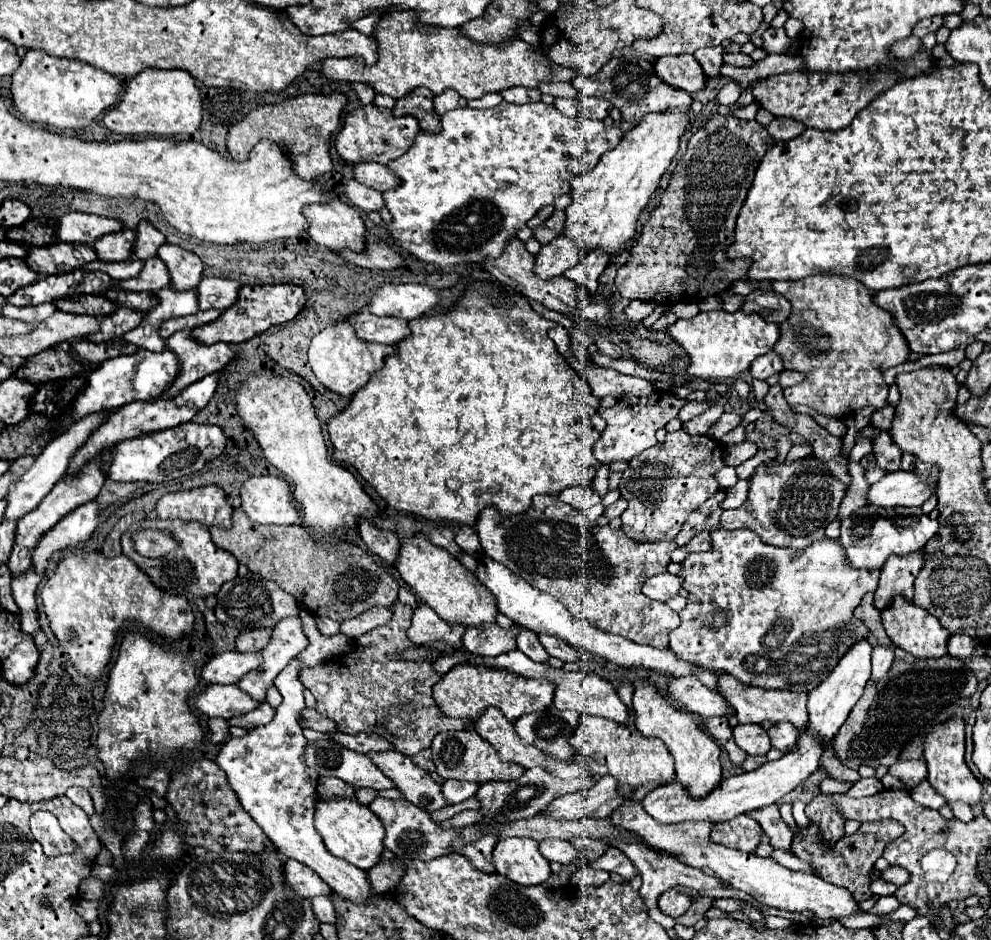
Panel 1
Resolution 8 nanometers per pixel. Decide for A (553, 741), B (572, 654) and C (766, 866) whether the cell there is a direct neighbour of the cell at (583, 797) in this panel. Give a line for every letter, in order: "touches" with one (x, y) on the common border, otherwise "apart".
A: apart
B: apart
C: touches (613, 810)

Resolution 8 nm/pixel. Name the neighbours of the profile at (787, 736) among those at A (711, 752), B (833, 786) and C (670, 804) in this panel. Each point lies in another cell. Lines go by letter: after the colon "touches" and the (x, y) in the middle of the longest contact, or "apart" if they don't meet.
A: apart
B: apart
C: touches (796, 743)

